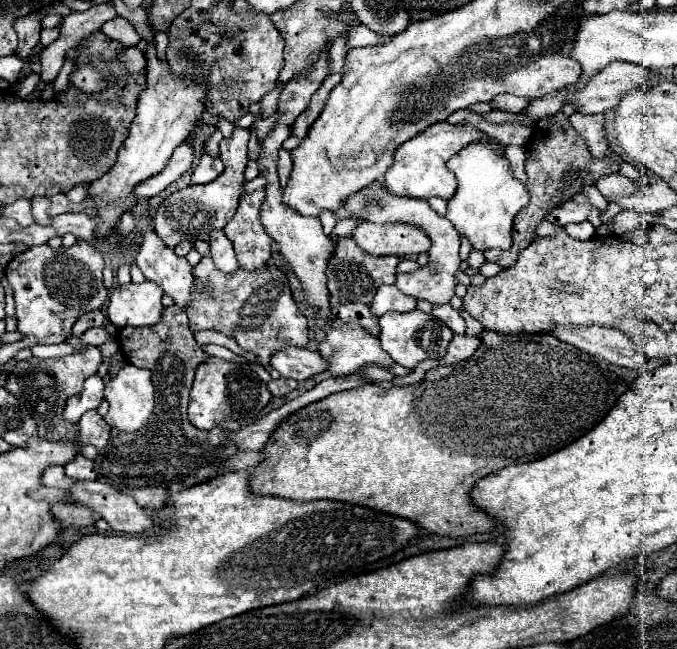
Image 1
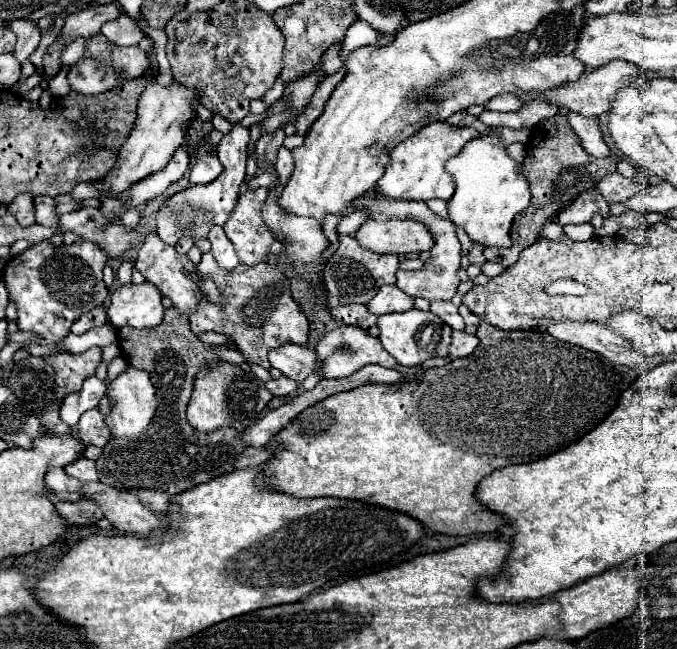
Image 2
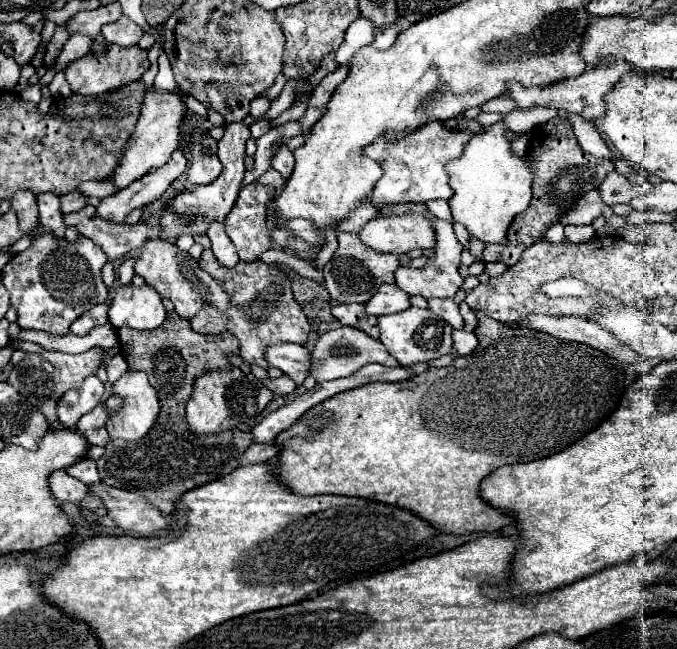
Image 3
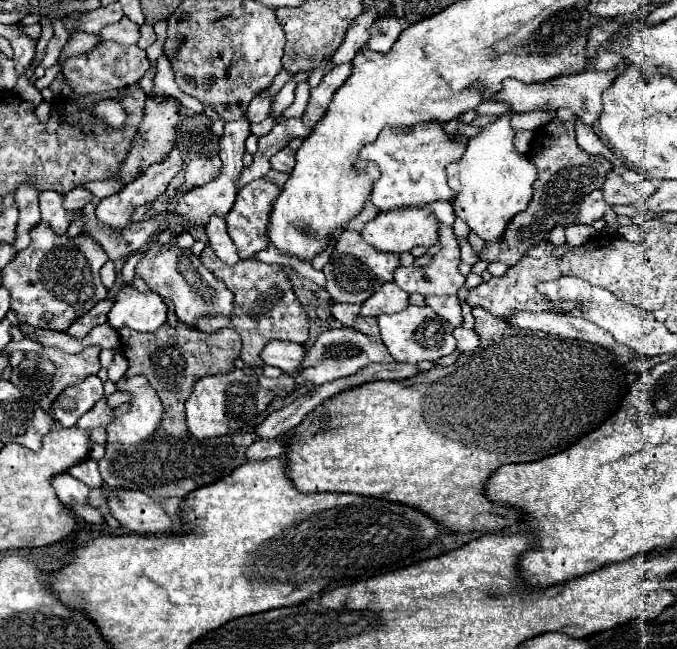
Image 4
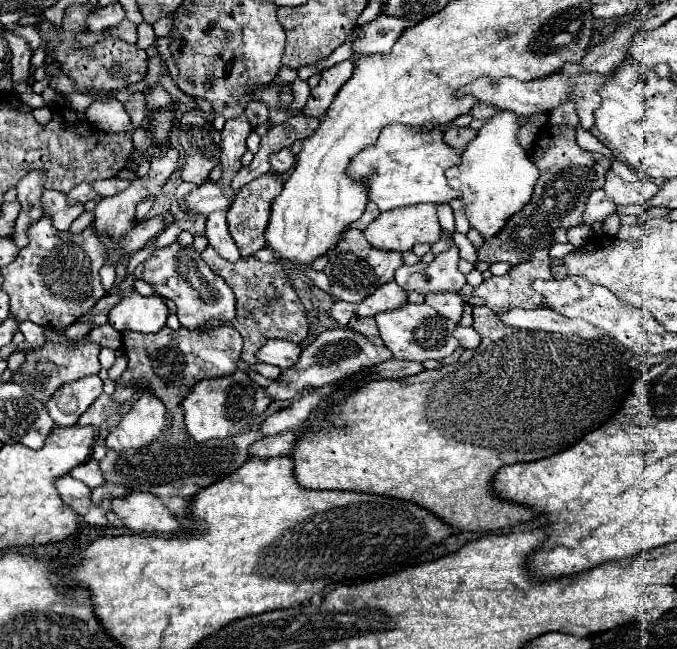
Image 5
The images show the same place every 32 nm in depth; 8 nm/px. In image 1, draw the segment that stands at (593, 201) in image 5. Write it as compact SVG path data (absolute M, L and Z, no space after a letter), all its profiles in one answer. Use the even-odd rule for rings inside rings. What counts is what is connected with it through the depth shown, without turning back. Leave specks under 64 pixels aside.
M576 194L572 200L568 200L564 206L556 208L550 212L550 216L546 220L558 224L558 226L566 226L566 224L580 224L588 220L588 214L594 206L588 202L588 198L584 194Z

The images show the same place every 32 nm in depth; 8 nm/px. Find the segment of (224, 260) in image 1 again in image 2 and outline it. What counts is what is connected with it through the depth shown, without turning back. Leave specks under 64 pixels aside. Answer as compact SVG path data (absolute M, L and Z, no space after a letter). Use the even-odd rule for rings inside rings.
M212 226L208 232L208 240L212 242L212 254L216 258L216 262L220 264L220 268L224 270L232 270L238 266L238 256L234 252L232 242L228 240L228 236L224 236L224 228L222 226Z

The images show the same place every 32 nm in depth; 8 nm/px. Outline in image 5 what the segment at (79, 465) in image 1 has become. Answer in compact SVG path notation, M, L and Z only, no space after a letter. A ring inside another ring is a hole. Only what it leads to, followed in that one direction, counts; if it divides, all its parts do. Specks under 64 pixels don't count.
M90 458L86 464L76 466L76 468L70 472L70 476L76 478L76 480L82 480L88 488L96 488L96 486L100 486L102 482L106 482L106 480L104 480L104 474L102 474L102 470L100 470L100 464L98 464L94 458Z

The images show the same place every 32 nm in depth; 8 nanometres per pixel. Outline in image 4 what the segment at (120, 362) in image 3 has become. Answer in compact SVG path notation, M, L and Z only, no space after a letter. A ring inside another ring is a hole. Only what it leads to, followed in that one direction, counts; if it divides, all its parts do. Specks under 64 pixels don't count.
M116 352L112 364L107 369L108 379L116 383L118 380L120 380L120 378L124 376L127 369L127 359L122 353Z

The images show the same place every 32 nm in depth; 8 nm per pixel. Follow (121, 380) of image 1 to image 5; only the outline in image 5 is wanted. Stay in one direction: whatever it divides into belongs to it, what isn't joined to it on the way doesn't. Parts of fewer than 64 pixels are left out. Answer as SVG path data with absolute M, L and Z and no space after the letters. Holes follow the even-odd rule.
M142 394L122 422L110 430L104 442L116 452L146 448L160 438L166 424L166 406L154 394Z

